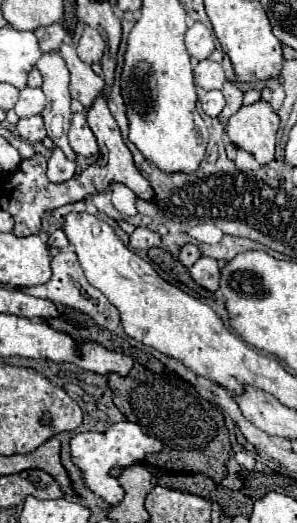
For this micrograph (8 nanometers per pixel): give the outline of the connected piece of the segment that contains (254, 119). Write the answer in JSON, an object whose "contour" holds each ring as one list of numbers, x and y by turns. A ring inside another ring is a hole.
{"contour":[[265,100,241,106,239,112,227,120,227,134,231,142,237,148,251,152,259,164,273,160,277,128,279,116]]}

